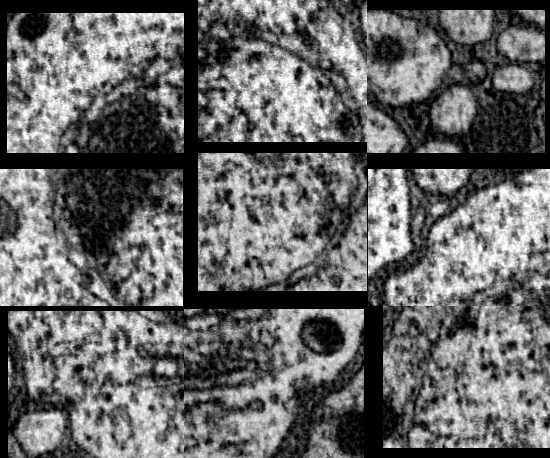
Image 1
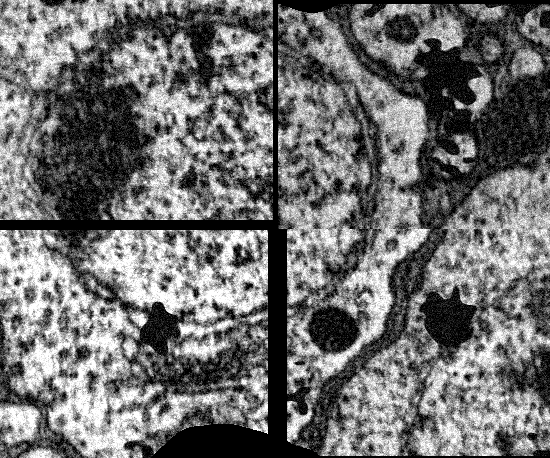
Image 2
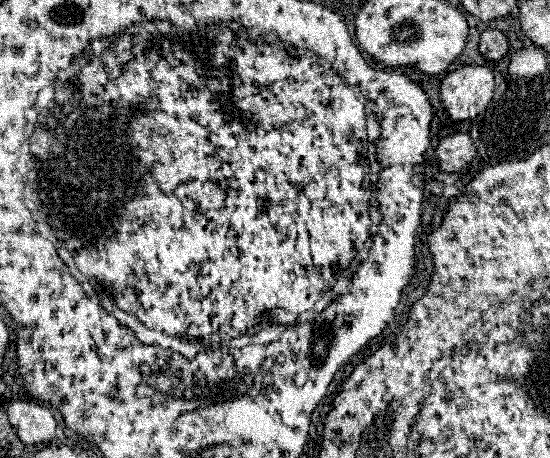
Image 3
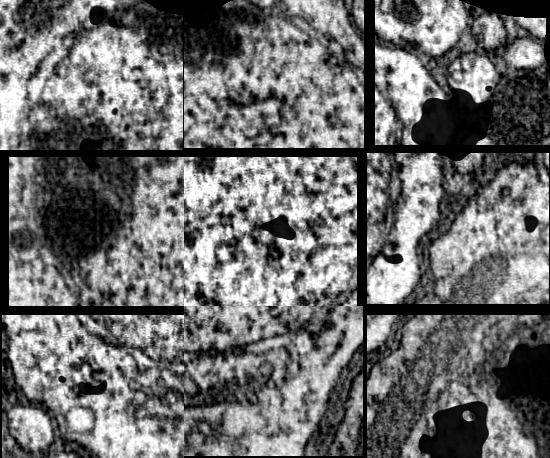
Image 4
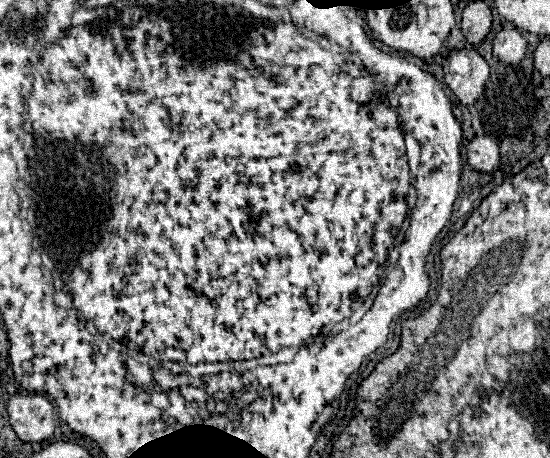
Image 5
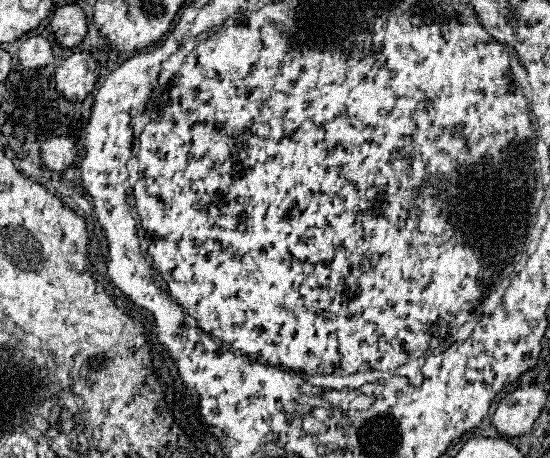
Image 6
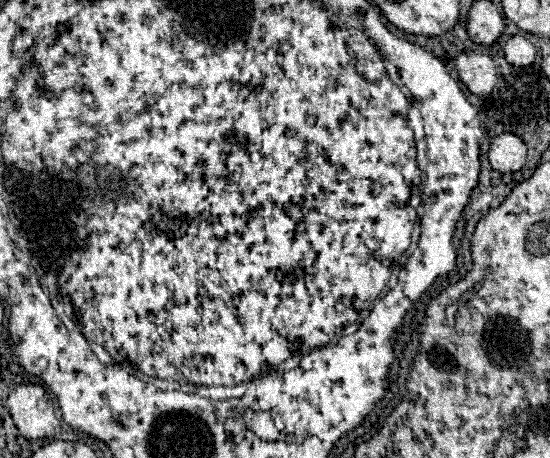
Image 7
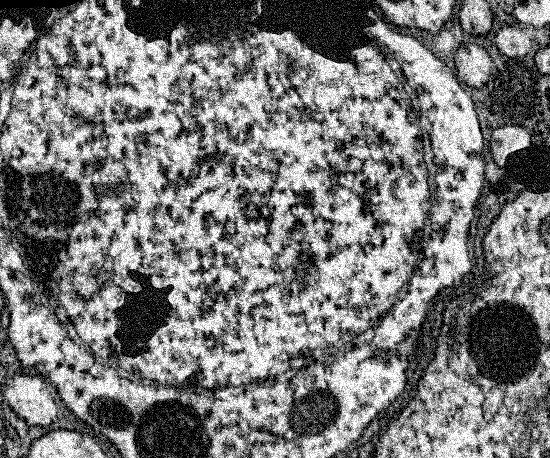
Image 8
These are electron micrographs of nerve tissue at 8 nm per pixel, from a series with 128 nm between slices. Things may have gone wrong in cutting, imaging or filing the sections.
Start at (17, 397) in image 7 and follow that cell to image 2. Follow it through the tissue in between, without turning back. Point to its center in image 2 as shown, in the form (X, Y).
(14, 423)

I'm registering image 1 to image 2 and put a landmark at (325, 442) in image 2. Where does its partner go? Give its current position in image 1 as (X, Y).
(314, 457)

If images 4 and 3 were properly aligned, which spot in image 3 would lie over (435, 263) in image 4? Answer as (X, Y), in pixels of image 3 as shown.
(443, 261)

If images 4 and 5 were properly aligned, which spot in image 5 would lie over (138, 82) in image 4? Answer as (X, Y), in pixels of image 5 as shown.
(136, 89)

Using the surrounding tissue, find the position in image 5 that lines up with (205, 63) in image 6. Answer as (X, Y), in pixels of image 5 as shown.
(351, 73)

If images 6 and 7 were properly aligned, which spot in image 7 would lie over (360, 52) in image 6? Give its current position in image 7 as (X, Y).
(194, 53)

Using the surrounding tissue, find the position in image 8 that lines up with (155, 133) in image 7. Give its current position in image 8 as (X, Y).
(158, 132)

